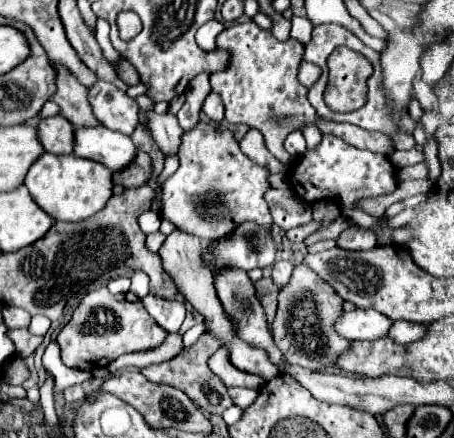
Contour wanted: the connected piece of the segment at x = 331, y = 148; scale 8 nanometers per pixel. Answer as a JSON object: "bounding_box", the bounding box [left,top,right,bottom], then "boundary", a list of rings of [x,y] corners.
{"bounding_box":[289,135,397,229],"boundary":[[[323,135],[321,145],[315,151],[309,151],[297,161],[293,167],[293,175],[289,177],[291,185],[301,199],[307,203],[315,203],[321,199],[337,199],[341,211],[357,225],[363,229],[375,229],[377,219],[363,213],[361,209],[355,209],[355,201],[361,197],[377,197],[377,195],[387,195],[395,191],[397,181],[395,181],[395,169],[391,163],[385,159],[385,155],[371,153],[371,151],[357,151],[351,145],[335,141],[333,135]]]}

